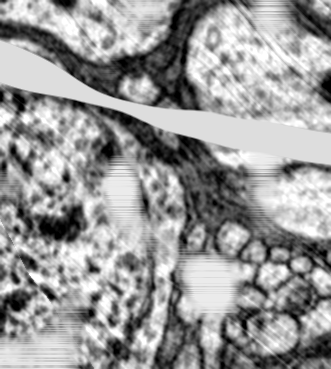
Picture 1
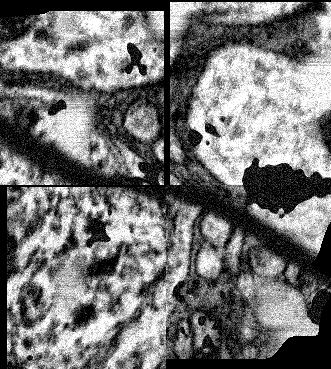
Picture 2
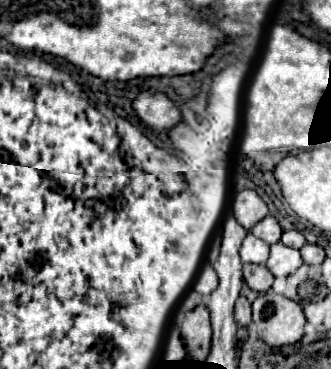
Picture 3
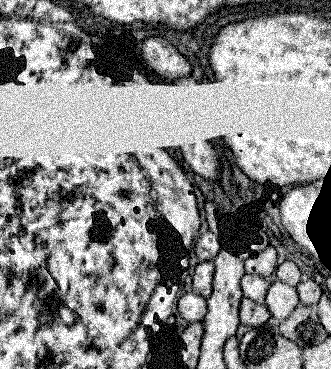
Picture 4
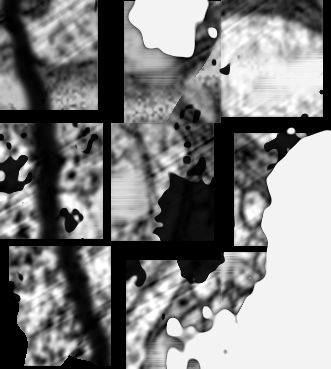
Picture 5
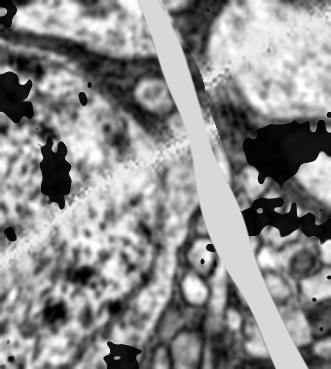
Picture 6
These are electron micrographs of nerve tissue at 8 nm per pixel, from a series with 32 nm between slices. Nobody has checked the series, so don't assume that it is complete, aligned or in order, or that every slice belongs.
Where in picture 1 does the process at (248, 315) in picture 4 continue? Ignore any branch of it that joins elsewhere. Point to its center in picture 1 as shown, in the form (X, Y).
(249, 297)

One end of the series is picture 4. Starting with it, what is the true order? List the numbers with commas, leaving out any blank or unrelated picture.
4, 5, 3, 1, 6, 2

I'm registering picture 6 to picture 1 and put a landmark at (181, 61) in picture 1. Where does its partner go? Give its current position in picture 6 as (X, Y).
(207, 38)

